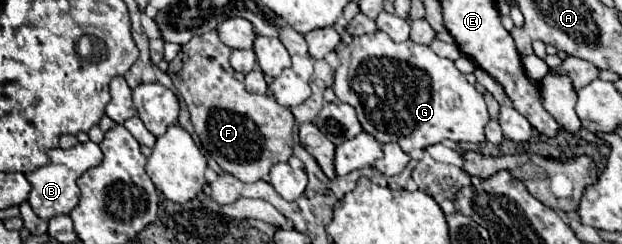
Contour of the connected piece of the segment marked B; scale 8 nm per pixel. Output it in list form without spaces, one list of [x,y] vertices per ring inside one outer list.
[[[87,141],[87,143],[77,143],[71,149],[49,149],[47,151],[49,163],[27,173],[27,181],[31,183],[31,193],[27,197],[27,203],[31,205],[31,209],[35,211],[37,217],[41,219],[51,219],[55,215],[67,215],[79,201],[79,187],[77,187],[77,179],[91,167],[99,165],[103,159],[103,153],[99,149],[97,143]]]

